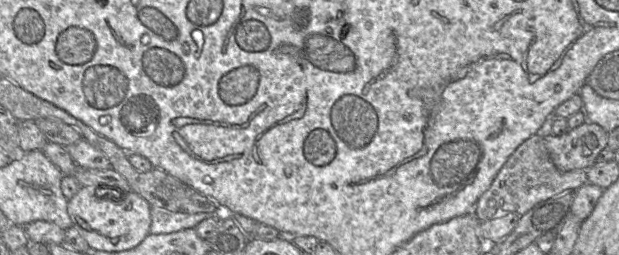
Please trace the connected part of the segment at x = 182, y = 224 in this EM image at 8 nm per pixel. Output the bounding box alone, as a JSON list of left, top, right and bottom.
[151,206,217,234]

